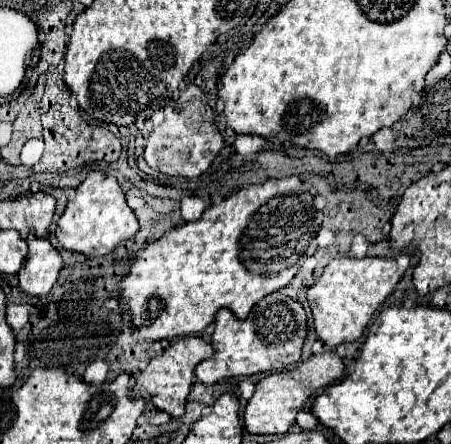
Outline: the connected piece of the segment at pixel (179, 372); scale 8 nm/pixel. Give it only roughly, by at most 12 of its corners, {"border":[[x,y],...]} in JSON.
{"border":[[201,336],[151,358],[137,386],[181,418],[195,366],[213,356]]}

